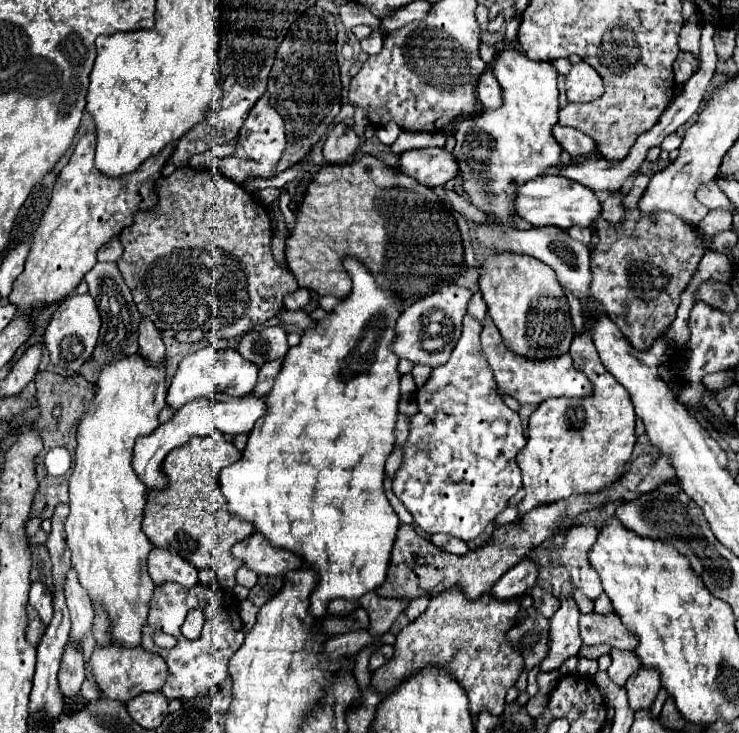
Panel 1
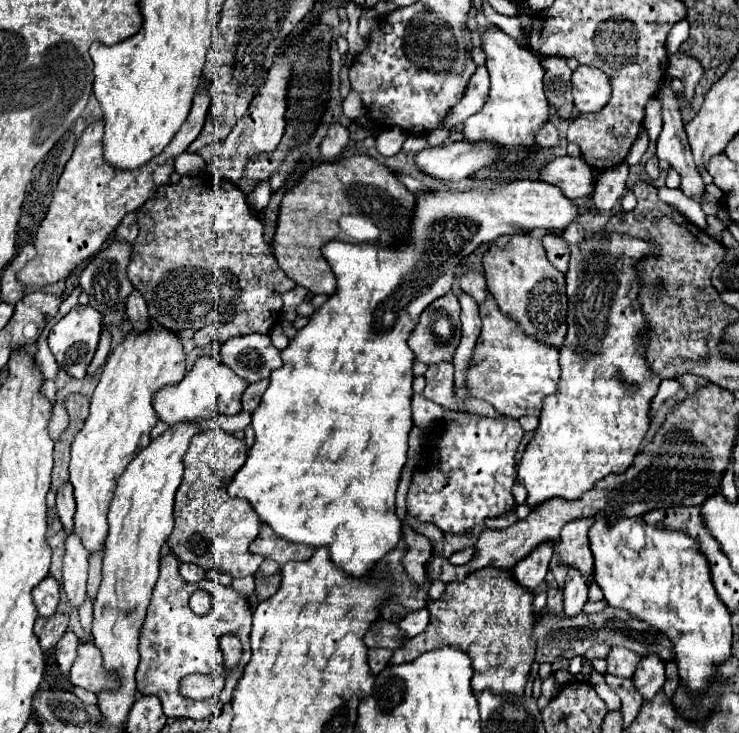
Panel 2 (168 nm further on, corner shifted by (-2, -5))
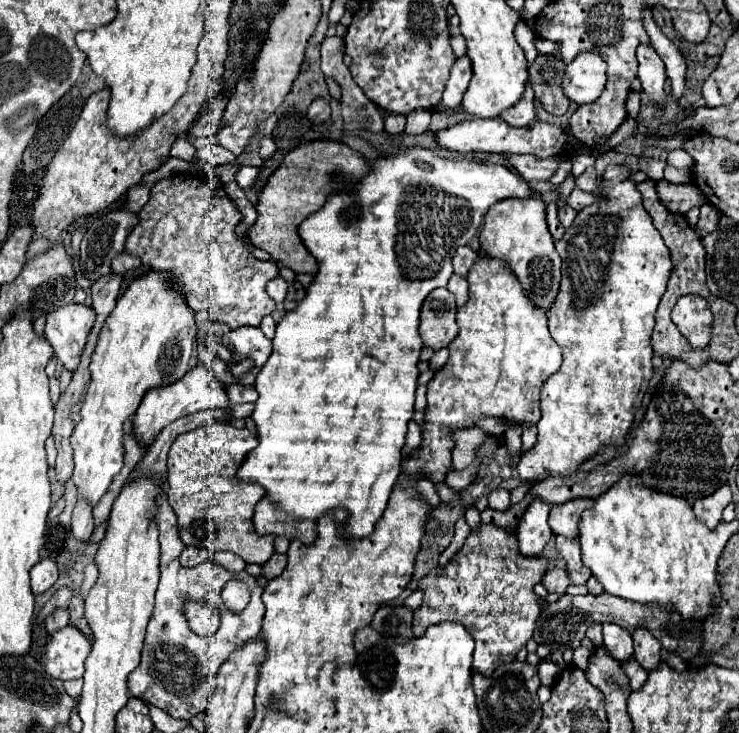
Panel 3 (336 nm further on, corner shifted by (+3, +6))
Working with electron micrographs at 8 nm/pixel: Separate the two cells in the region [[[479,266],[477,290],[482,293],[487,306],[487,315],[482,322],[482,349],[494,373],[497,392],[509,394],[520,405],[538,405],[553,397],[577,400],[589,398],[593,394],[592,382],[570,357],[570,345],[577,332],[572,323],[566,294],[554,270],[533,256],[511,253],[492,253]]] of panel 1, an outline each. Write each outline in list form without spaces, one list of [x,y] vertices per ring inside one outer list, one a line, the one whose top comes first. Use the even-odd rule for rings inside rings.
[[[492,253],[479,266],[477,290],[482,293],[485,300],[487,315],[494,321],[504,345],[510,351],[530,361],[549,361],[569,354],[570,345],[577,332],[572,323],[566,294],[550,266],[533,256],[511,253]]]
[[[490,315],[482,322],[481,342],[488,365],[494,373],[497,392],[509,394],[518,400],[519,404],[538,405],[543,400],[553,397],[574,398],[577,400],[589,398],[593,394],[592,382],[588,376],[577,368],[569,354],[549,361],[530,361],[514,354],[504,345],[502,335],[496,328]]]

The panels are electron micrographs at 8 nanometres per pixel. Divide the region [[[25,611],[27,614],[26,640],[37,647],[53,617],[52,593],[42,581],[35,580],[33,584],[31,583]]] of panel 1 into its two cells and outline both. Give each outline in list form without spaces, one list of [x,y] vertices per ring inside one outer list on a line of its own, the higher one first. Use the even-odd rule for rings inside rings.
[[[35,580],[28,593],[28,603],[38,613],[40,621],[46,627],[50,624],[53,617],[52,593],[42,581]]]
[[[27,603],[25,611],[27,614],[27,626],[25,628],[26,640],[30,642],[32,646],[37,647],[42,635],[44,635],[46,631],[46,625],[43,625],[42,621],[40,621],[38,613],[30,603]]]

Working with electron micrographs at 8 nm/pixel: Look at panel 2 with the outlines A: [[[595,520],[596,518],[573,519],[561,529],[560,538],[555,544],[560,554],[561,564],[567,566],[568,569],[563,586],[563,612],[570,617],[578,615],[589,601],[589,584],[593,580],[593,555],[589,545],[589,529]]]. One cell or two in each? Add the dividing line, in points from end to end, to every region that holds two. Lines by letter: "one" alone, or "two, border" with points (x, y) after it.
A: two, border (567, 566), (575, 566), (589, 583)

